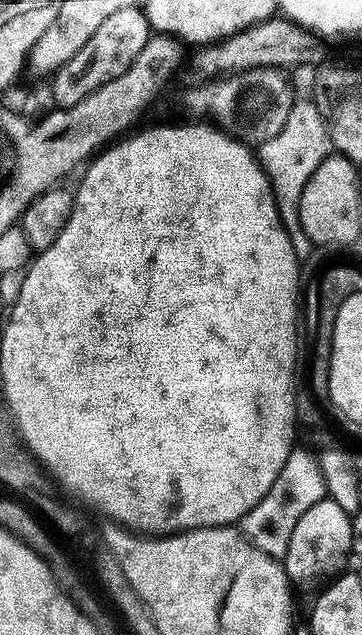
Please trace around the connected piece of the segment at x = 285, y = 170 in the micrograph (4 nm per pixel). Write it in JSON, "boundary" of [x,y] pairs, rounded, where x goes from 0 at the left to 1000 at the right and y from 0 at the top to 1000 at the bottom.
{"boundary":[[[809,156],[801,186],[790,186],[790,198],[779,198],[779,205],[768,205],[757,217],[746,217],[713,233],[718,261],[740,277],[740,293],[762,315],[773,348],[801,375],[801,387],[812,387],[812,400],[823,406],[843,406],[840,403],[867,395],[862,378],[845,375],[845,362],[834,362],[829,354],[823,324],[834,312],[834,299],[845,287],[856,287],[856,274],[867,274],[867,268],[878,268],[892,252],[923,239],[906,195],[890,186],[870,156],[848,156]]]}

